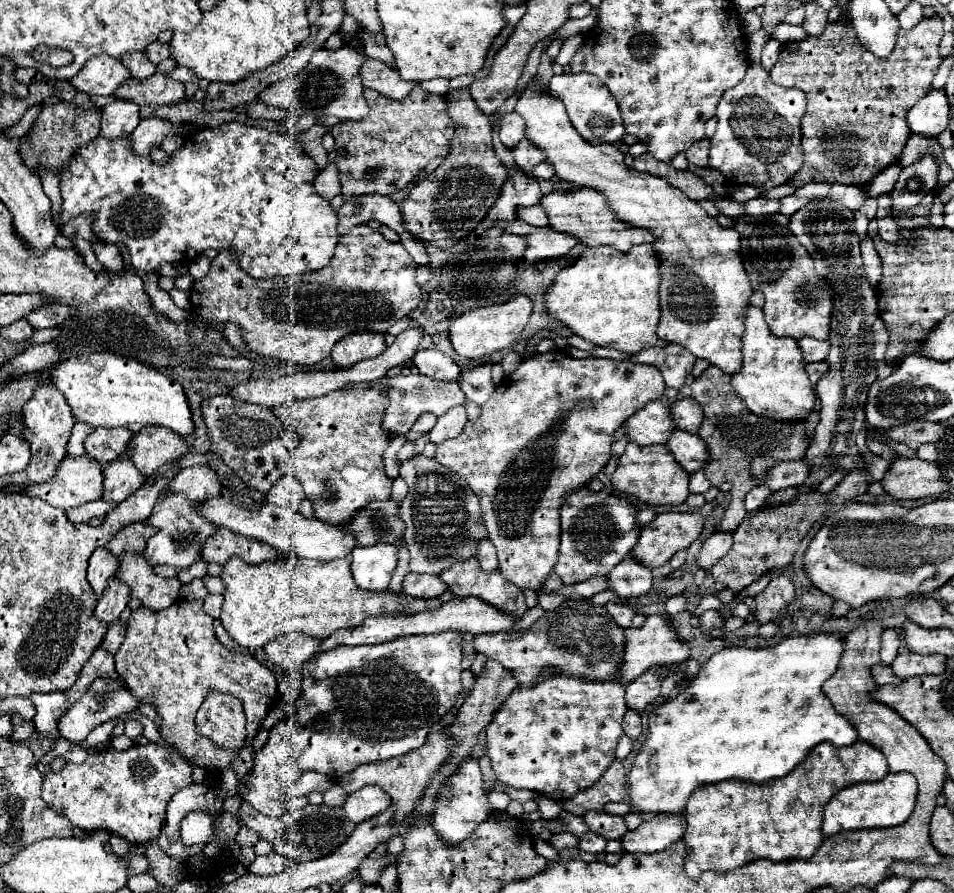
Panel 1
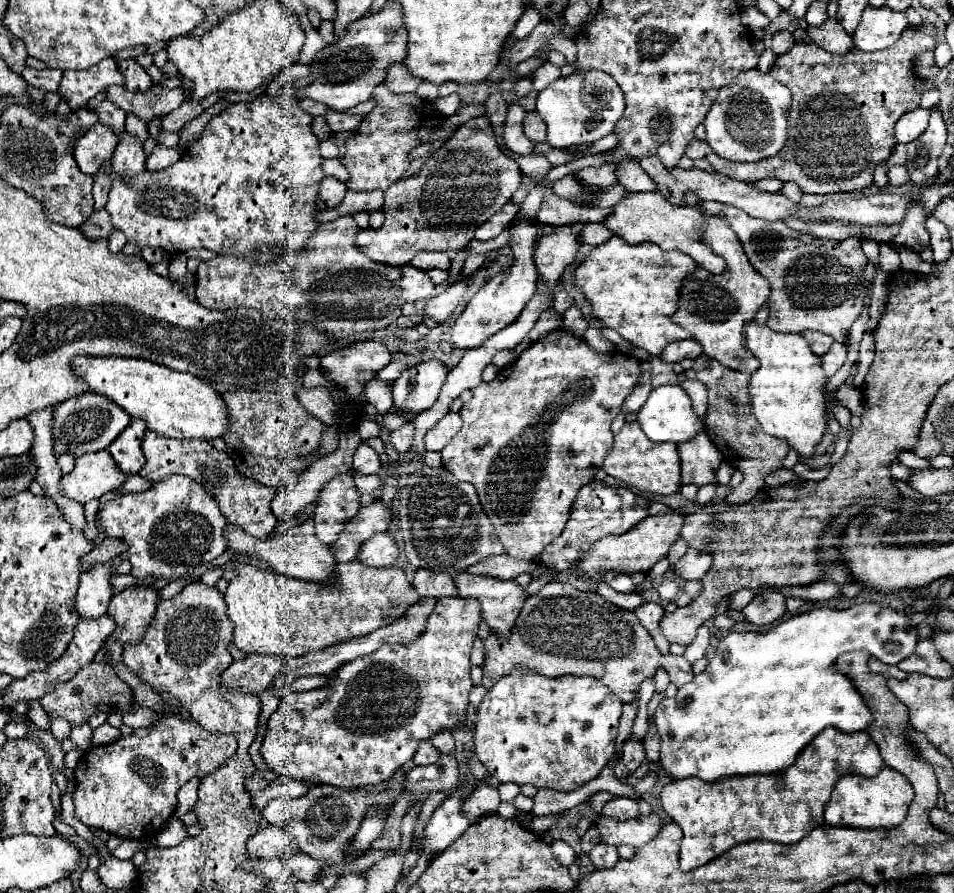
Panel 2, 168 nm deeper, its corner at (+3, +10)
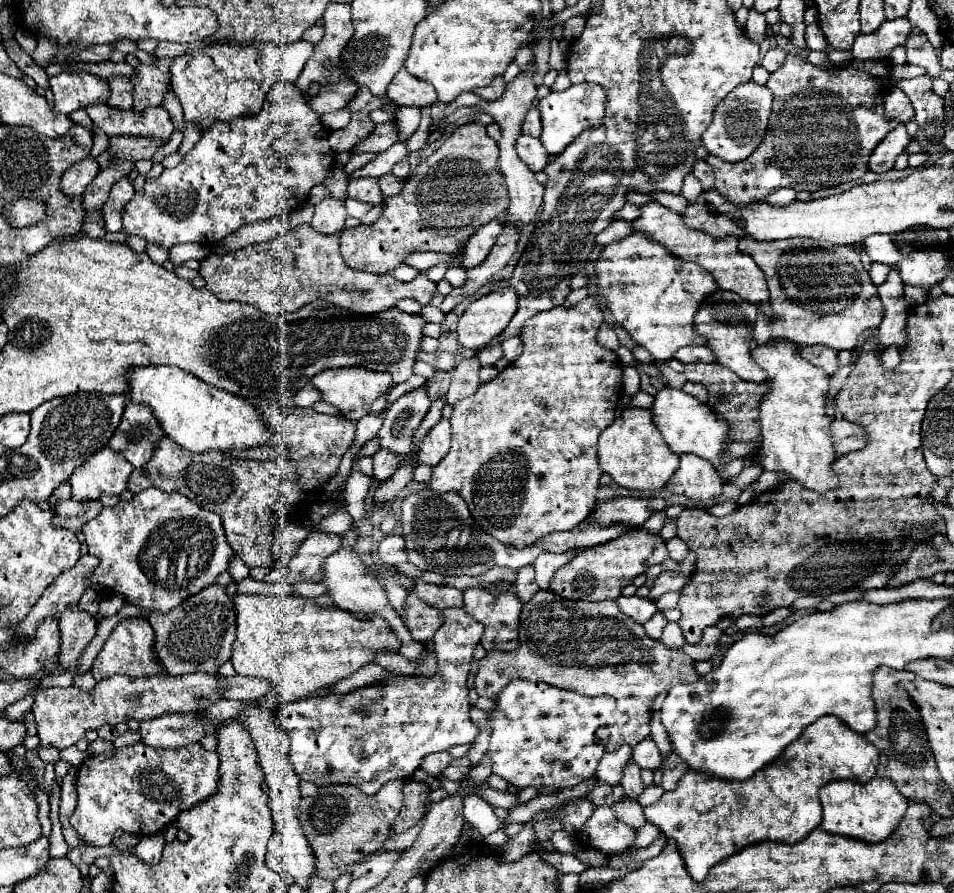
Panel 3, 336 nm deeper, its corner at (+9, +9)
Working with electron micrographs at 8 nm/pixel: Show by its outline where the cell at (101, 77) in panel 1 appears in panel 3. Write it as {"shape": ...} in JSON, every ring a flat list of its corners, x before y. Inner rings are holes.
{"shape":[[64,71,48,79,50,91,54,93,54,113,72,113,94,103,106,103,110,95,108,81,84,71]]}

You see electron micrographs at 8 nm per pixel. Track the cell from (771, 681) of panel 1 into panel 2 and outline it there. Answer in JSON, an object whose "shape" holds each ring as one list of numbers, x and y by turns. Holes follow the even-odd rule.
{"shape":[[854,604,846,610,816,608,794,616,766,632,730,632,724,636,706,670,682,686,674,698,664,698,654,714,660,736,660,768,670,780,696,776,716,782,726,776,772,774,786,770,796,756,824,728,834,726,844,734,866,730,872,714,862,696,852,688,846,676,832,670,836,658,844,652,866,650,886,664,898,664,914,652,918,638,904,614,880,604]]}

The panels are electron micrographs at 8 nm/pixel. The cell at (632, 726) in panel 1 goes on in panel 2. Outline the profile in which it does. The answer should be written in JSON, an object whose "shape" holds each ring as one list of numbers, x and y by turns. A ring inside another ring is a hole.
{"shape":[[630,734,626,740,624,740,624,746,622,746,622,762,626,764,628,772,634,772,640,762,644,760,646,752,644,752,644,740,642,738,636,738,634,734]]}

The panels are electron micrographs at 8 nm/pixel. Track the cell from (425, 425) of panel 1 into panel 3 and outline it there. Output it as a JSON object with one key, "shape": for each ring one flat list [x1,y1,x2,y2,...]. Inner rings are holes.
{"shape":[[378,449,372,455,372,461,374,461,374,477,376,477,376,481,386,481,396,473,398,457,394,457,394,453]]}

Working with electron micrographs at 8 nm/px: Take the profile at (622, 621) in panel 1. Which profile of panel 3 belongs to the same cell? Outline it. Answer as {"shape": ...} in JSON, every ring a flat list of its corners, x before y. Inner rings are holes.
{"shape":[[634,595,634,597,618,597,616,603,618,603,618,607,620,607,630,619,634,619,634,621,640,623,640,625,644,625,644,623,658,611,652,601,642,599,642,597,636,597,636,595]]}

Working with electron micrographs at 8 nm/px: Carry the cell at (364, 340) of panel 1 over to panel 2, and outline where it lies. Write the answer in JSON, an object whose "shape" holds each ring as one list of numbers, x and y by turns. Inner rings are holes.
{"shape":[[376,340,346,344,320,360,322,370,330,374,332,382,346,386,346,392,354,402,364,402,364,384,372,380,374,374,386,364,390,364,390,352,382,342]]}

